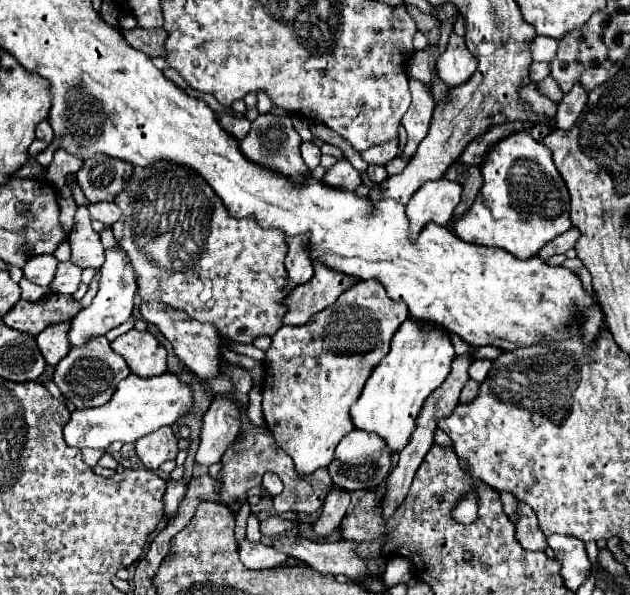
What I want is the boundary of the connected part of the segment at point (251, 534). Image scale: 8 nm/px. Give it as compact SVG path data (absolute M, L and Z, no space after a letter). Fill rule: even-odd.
M251 513L249 519L247 519L247 539L249 539L249 541L259 541L259 539L261 539L259 517L255 517L255 513Z

